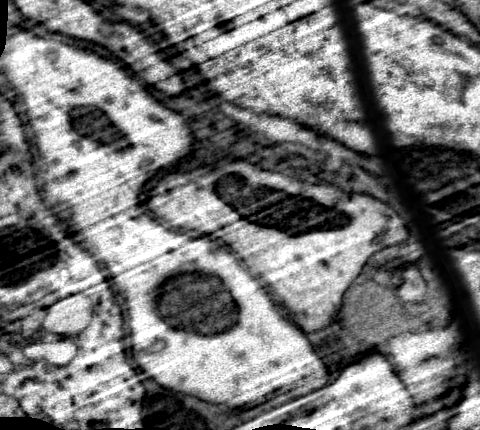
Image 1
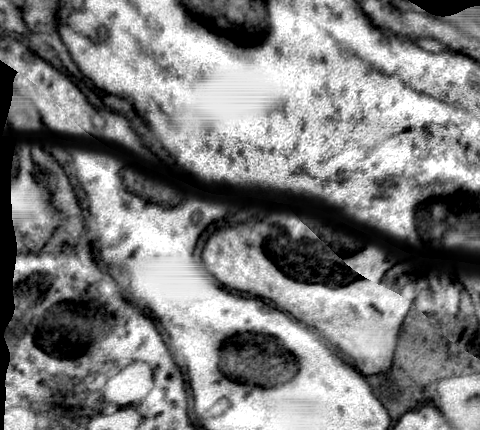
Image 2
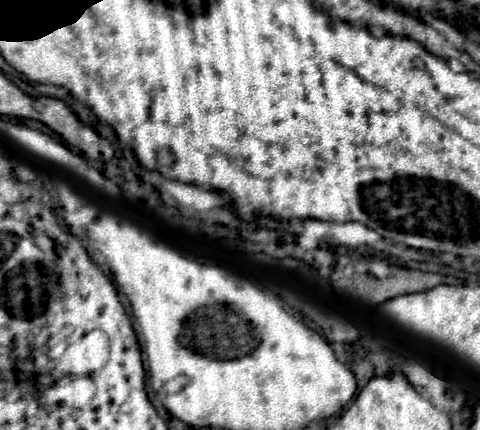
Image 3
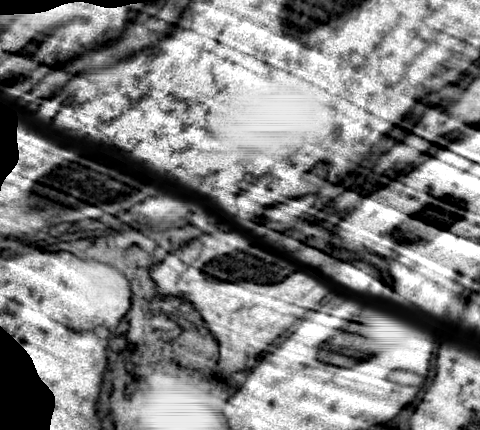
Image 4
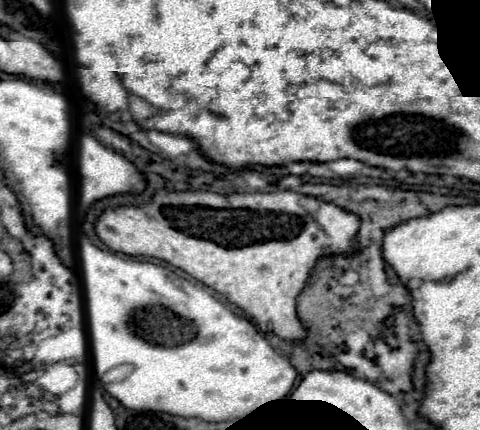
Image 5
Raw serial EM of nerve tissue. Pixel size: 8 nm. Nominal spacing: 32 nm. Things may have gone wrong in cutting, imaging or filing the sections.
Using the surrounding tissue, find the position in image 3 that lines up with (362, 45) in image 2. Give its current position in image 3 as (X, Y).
(305, 29)

